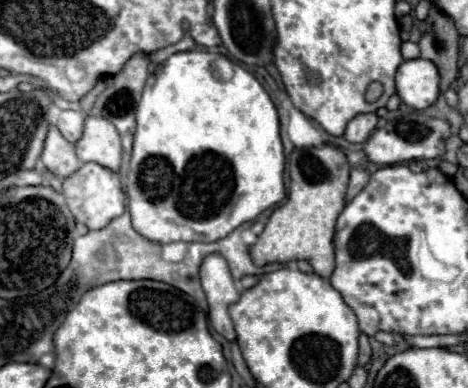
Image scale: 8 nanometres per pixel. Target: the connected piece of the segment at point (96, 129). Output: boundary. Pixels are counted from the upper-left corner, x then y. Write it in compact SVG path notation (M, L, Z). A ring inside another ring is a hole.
M88 116L84 134L76 142L76 154L82 162L96 162L118 172L122 162L122 144L114 124L106 122L106 118Z

